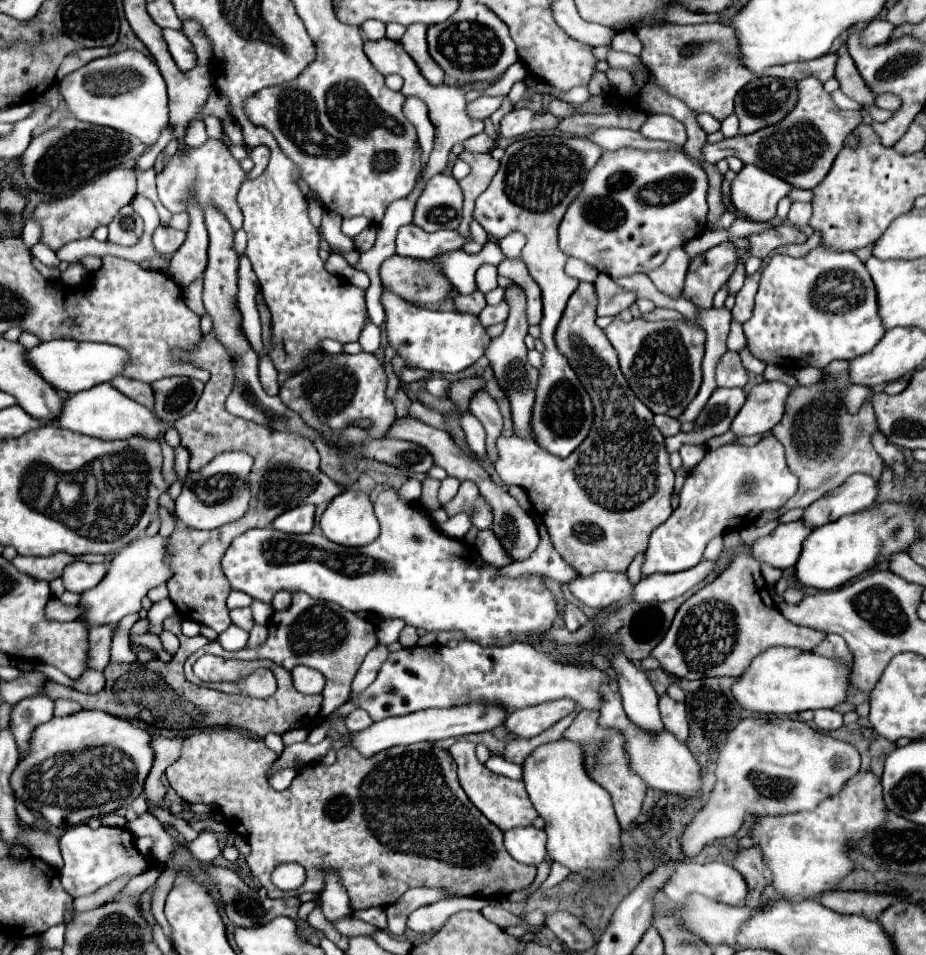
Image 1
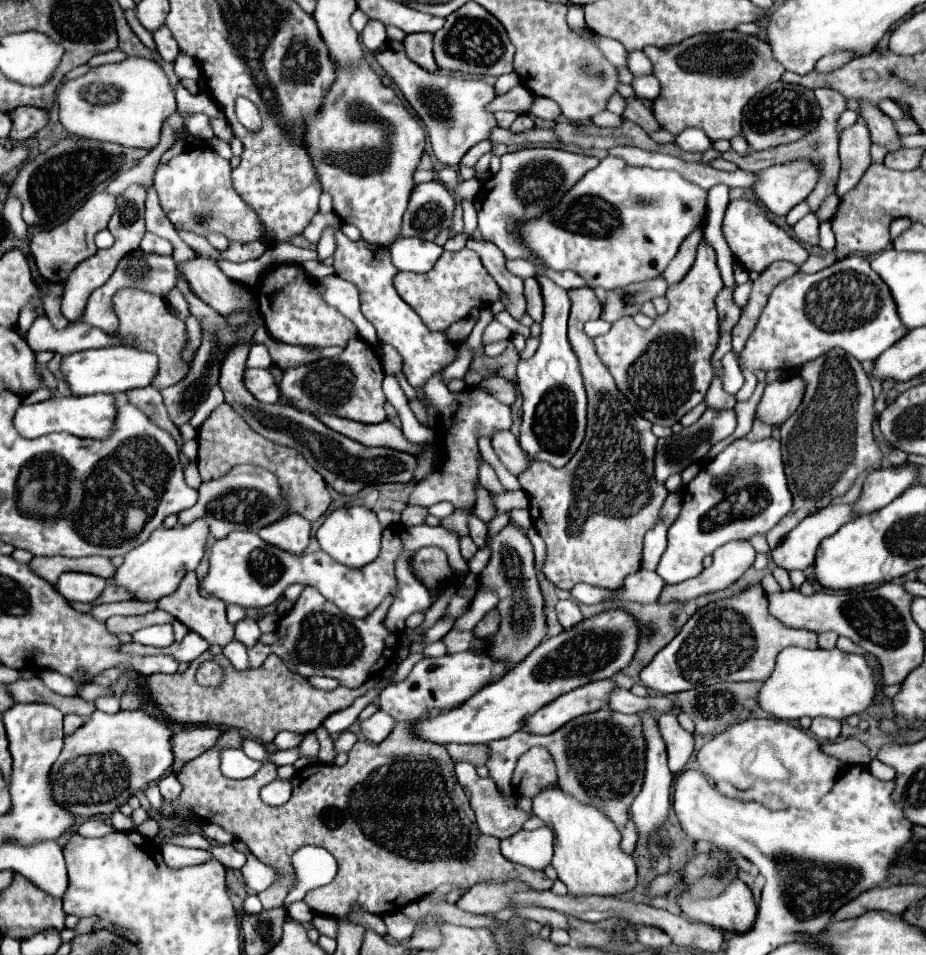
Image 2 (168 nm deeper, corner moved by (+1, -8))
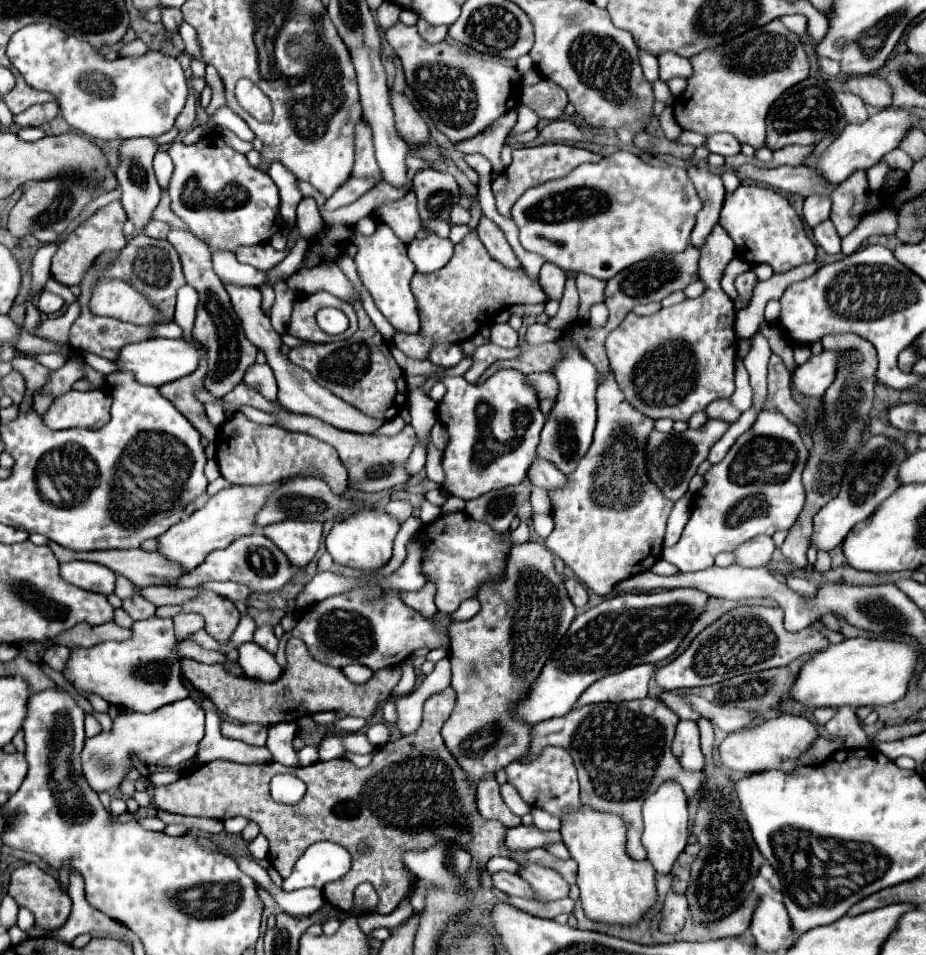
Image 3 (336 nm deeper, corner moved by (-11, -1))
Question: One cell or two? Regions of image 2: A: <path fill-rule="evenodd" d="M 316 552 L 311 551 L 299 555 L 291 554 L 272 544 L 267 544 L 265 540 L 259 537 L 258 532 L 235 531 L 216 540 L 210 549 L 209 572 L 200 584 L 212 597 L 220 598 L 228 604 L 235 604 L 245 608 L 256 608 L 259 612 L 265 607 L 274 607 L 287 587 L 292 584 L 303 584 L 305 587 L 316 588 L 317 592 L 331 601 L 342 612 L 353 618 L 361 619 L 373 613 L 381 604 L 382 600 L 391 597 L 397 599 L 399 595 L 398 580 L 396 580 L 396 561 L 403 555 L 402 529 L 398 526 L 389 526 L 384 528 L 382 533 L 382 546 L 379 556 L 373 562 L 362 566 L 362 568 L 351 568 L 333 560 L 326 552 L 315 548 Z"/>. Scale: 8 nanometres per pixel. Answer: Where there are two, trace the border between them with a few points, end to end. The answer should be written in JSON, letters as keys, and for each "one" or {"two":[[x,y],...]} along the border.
{"A":"one"}

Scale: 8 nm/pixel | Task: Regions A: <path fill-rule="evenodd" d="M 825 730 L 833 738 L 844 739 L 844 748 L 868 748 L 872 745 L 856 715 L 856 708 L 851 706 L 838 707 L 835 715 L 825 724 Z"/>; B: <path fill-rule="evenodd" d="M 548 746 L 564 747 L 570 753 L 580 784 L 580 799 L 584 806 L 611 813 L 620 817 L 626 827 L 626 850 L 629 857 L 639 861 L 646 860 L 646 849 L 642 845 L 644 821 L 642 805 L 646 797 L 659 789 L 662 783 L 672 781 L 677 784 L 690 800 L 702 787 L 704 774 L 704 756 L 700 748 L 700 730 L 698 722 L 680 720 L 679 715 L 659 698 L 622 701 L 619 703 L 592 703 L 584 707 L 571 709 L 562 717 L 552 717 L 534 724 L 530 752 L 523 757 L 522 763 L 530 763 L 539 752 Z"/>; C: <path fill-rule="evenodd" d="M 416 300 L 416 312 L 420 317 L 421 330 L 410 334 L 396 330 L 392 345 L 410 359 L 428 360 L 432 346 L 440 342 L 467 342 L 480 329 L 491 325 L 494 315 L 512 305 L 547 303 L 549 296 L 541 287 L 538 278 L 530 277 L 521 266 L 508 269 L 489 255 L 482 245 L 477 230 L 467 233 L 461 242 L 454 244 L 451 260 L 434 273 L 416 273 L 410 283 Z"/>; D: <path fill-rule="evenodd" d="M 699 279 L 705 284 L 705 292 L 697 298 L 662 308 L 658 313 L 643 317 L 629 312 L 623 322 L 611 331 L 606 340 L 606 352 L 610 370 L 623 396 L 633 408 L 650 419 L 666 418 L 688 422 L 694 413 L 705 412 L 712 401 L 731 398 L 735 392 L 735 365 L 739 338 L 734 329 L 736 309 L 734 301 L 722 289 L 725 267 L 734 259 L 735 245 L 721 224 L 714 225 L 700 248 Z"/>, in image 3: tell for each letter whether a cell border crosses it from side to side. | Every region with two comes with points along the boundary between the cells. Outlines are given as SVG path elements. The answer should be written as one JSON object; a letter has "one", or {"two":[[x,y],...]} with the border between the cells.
{"A":"one","B":{"two":[[679,719],[671,743],[672,755],[684,769],[701,771]]},"C":"one","D":"one"}

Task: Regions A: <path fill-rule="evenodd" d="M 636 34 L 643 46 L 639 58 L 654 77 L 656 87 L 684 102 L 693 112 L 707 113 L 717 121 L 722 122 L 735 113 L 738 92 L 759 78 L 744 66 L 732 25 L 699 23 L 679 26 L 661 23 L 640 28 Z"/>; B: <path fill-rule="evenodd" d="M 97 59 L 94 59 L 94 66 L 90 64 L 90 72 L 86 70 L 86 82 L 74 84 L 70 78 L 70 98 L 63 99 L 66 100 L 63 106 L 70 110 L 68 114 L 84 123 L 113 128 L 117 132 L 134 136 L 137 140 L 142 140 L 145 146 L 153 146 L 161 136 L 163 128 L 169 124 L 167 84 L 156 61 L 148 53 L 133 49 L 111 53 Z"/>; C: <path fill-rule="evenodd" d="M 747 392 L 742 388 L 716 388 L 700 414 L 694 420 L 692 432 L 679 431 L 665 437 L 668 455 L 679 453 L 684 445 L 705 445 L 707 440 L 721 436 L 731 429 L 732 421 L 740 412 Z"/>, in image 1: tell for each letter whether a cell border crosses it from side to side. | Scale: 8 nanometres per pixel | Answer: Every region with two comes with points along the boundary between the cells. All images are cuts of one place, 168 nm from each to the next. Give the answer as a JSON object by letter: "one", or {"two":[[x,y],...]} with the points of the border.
{"A":"one","B":"one","C":"one"}

